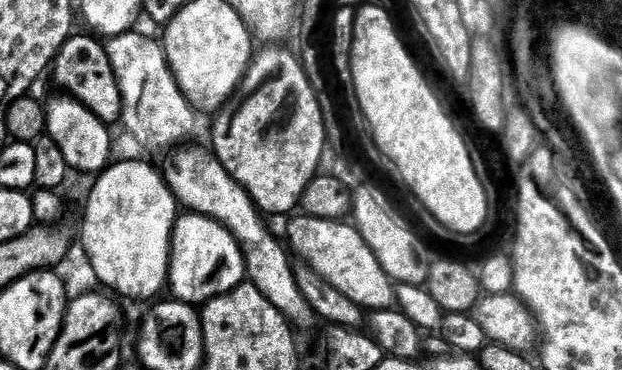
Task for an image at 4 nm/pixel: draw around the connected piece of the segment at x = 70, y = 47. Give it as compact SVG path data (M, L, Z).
M71 34L58 54L54 56L52 60L54 79L66 90L63 92L69 98L75 99L77 103L83 103L93 115L100 117L102 123L117 124L120 119L121 93L112 65L106 56L105 46L89 34L86 34L87 36L78 34Z

